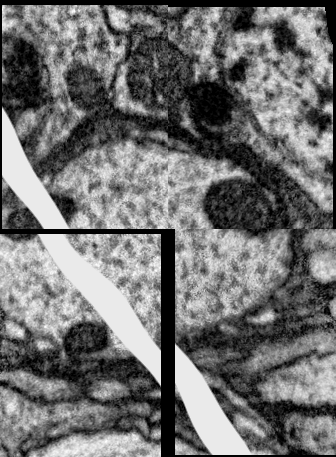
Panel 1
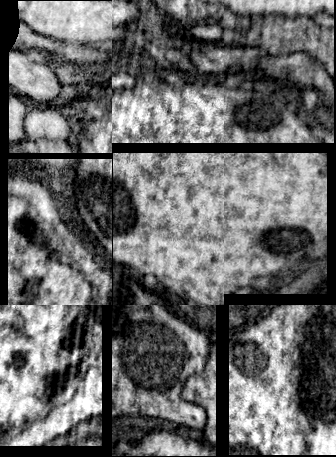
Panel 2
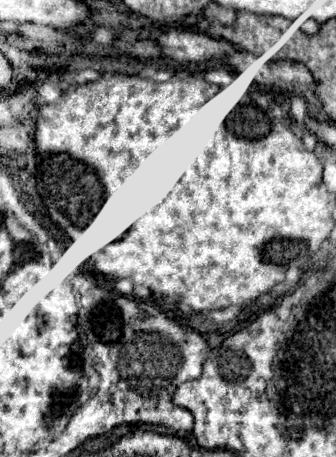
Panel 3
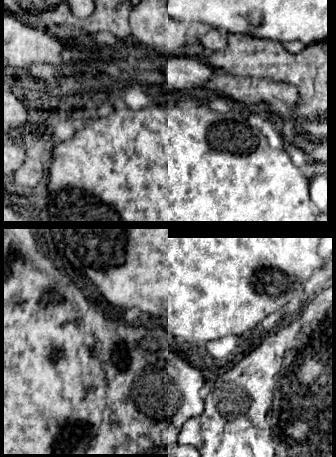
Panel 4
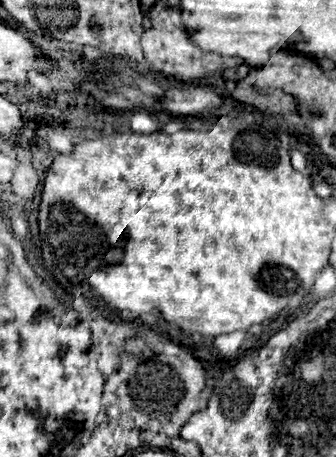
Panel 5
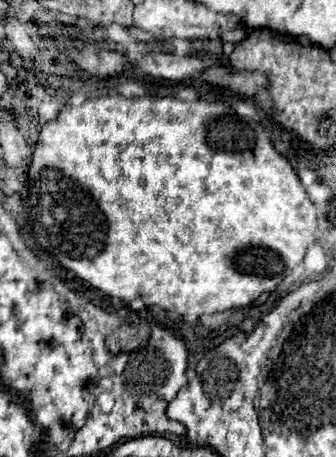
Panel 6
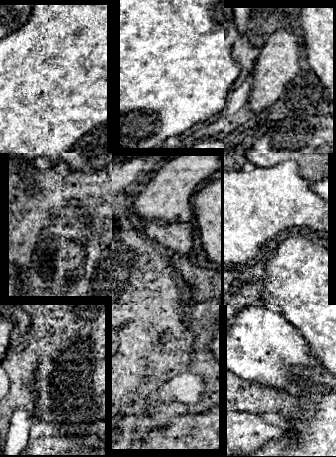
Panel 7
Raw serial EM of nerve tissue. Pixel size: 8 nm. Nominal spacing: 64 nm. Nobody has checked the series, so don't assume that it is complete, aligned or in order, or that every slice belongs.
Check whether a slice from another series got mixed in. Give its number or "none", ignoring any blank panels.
7

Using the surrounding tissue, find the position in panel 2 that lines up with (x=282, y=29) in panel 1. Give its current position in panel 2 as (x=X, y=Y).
(x=19, y=367)

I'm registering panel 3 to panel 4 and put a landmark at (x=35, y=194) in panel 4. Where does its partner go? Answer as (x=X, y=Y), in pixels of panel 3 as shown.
(x=15, y=152)

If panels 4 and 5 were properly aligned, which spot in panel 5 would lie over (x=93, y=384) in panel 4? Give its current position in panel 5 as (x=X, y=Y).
(x=89, y=380)

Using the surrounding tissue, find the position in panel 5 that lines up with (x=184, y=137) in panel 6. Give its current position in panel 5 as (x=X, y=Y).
(x=210, y=146)

